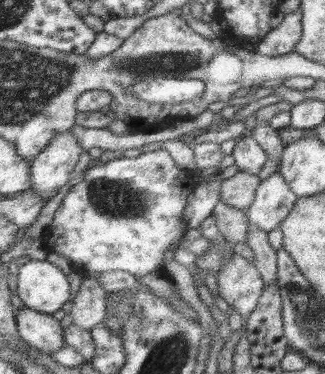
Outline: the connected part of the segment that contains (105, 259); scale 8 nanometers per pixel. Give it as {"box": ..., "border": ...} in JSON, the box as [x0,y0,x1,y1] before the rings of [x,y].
{"box":[46,150,195,277],"border":[[[166,150],[149,151],[149,153],[144,153],[135,159],[131,159],[131,157],[129,159],[117,158],[106,163],[99,161],[98,164],[87,171],[86,177],[82,182],[73,185],[68,191],[67,196],[55,213],[54,221],[51,224],[52,234],[47,237],[46,247],[49,251],[57,251],[57,253],[71,258],[75,262],[75,265],[77,265],[77,268],[81,270],[101,273],[125,270],[134,273],[137,277],[146,277],[149,273],[153,273],[153,271],[161,270],[165,259],[167,259],[167,253],[171,251],[171,247],[173,247],[175,241],[178,240],[178,243],[181,243],[179,241],[185,235],[185,229],[183,229],[185,221],[181,221],[183,219],[183,211],[187,211],[188,197],[195,189],[195,181],[191,177],[191,173],[181,168],[177,160],[173,158],[173,155]]]}

